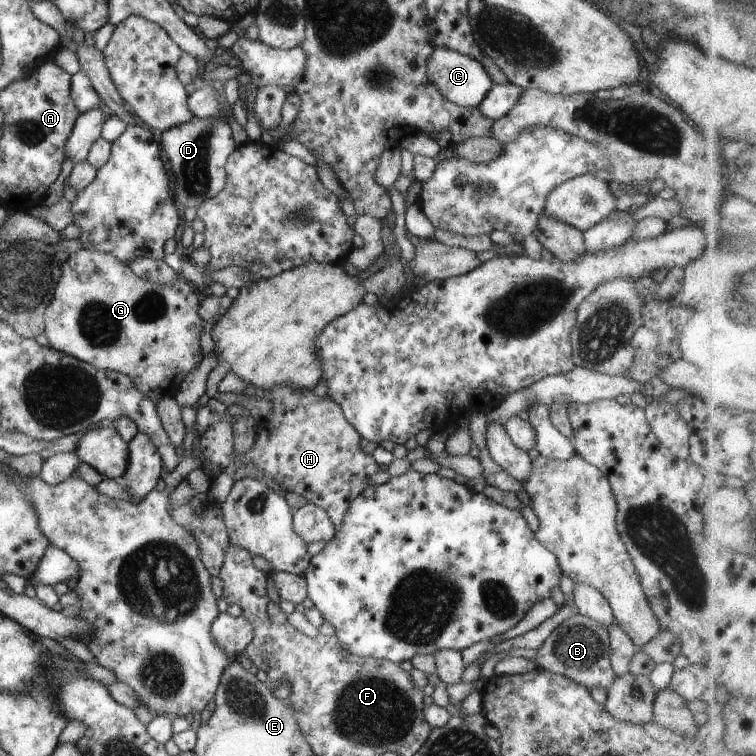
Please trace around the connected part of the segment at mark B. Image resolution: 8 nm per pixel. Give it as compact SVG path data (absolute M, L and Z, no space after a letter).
M580 613L570 616L570 618L564 620L561 625L556 627L545 640L545 643L536 649L536 652L538 652L538 660L536 660L536 663L542 666L542 668L556 674L561 674L573 680L576 684L585 686L590 692L594 688L608 690L612 686L612 682L616 680L612 665L610 664L609 632L606 630L606 626L602 626L600 622L594 622L594 620L582 616Z

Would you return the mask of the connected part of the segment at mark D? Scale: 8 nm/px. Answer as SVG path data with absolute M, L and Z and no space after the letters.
M192 118L184 124L167 128L160 136L160 146L168 156L174 174L174 198L184 208L198 208L226 186L225 167L236 150L232 129L226 120Z

